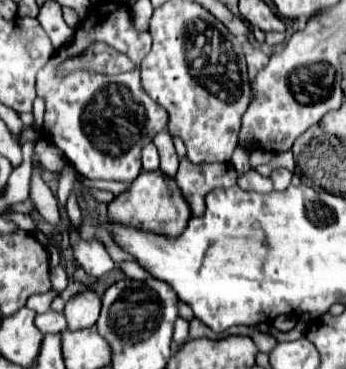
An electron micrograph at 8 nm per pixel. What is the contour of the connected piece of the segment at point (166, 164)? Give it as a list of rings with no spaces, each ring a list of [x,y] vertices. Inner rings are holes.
[[[167,130],[159,132],[159,134],[153,138],[153,144],[155,144],[157,150],[159,150],[159,156],[161,156],[161,170],[163,170],[163,174],[167,174],[167,176],[175,176],[175,172],[177,172],[177,152],[175,152],[171,134],[169,134]]]

